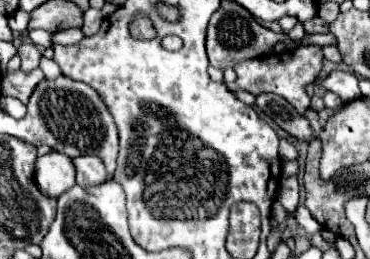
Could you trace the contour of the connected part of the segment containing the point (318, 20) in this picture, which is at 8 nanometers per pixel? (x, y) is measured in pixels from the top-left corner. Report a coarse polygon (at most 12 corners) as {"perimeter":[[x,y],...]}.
{"perimeter":[[321,16],[305,22],[305,32],[327,32],[329,24]]}

